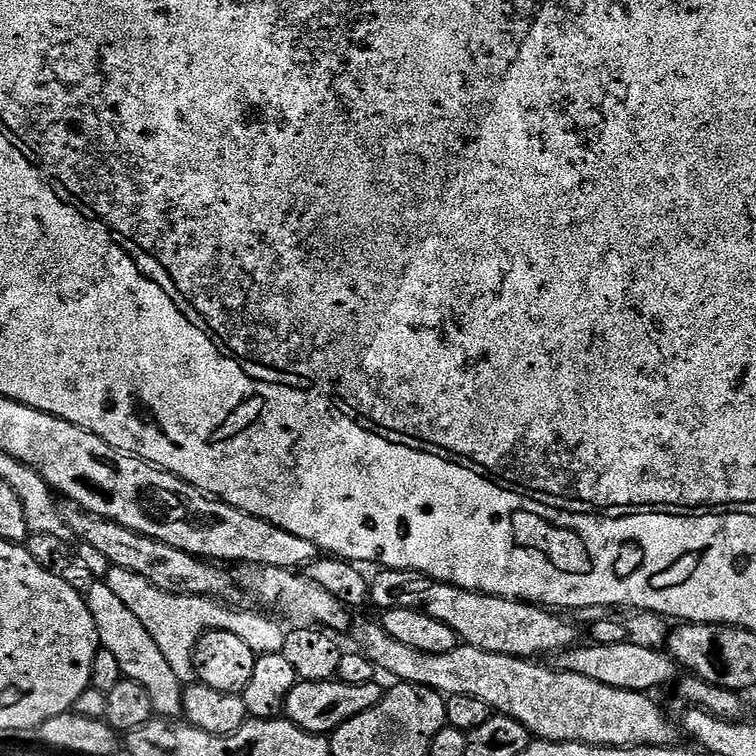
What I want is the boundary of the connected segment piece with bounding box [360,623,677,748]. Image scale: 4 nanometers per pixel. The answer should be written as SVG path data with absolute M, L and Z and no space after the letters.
M379 623L366 625L360 632L360 640L364 643L364 645L362 645L364 654L369 656L369 658L375 662L377 669L379 669L381 673L389 672L390 675L396 676L392 678L405 684L420 684L423 688L432 688L436 692L443 694L445 697L457 696L458 694L470 694L470 698L482 698L482 702L489 704L489 706L499 713L499 715L509 716L518 722L522 722L522 726L526 726L526 730L532 733L533 737L542 740L553 740L555 744L592 744L596 748L627 748L629 746L659 748L661 746L671 745L673 741L675 741L672 740L675 738L677 732L674 724L674 729L672 729L672 724L666 717L664 717L663 710L651 700L653 697L642 692L631 692L630 690L618 690L617 688L611 688L610 686L602 686L590 678L579 676L578 674L574 674L567 670L559 670L560 672L555 672L552 668L543 668L542 665L536 664L540 662L533 662L531 659L520 659L516 656L487 652L484 649L469 646L458 646L446 654L426 654L422 650L414 650L414 646L406 646L402 642L398 642L398 638L390 638L390 634L386 634L386 630Z

